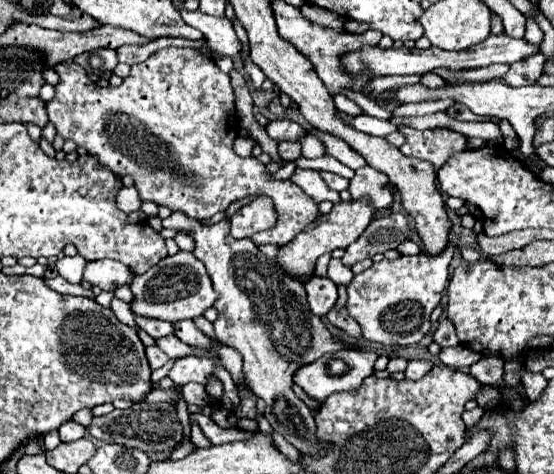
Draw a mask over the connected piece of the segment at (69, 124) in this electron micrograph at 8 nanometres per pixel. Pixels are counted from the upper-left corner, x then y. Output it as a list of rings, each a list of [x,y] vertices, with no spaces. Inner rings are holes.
[[[176,47],[156,51],[148,57],[148,61],[131,66],[130,75],[117,87],[96,87],[88,73],[76,63],[58,63],[52,69],[58,73],[60,81],[54,85],[54,99],[46,103],[46,113],[50,123],[56,127],[56,133],[64,141],[72,139],[78,147],[84,147],[98,159],[100,165],[114,171],[114,175],[132,175],[142,199],[166,205],[174,211],[180,209],[194,219],[210,219],[214,215],[214,203],[230,203],[250,195],[268,195],[272,197],[274,207],[282,207],[282,215],[278,215],[276,227],[250,237],[254,245],[272,243],[282,247],[320,215],[318,203],[312,201],[298,185],[292,181],[270,179],[266,167],[258,163],[258,159],[242,159],[234,155],[232,143],[238,135],[238,123],[230,77],[222,73],[214,61],[204,59],[198,51]]]

